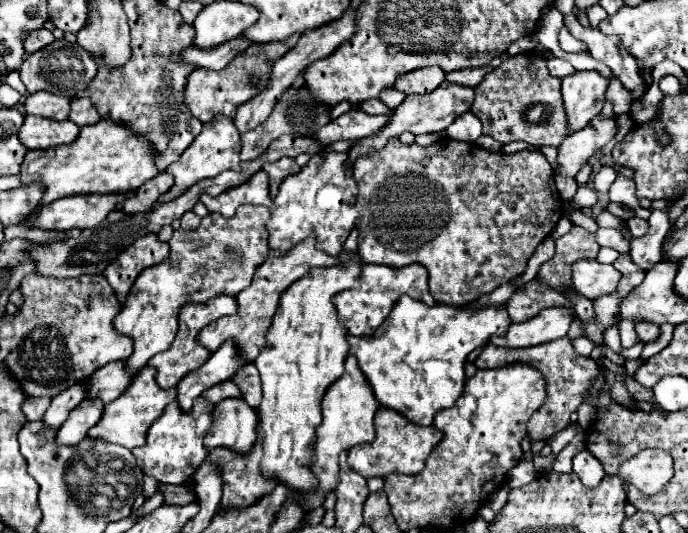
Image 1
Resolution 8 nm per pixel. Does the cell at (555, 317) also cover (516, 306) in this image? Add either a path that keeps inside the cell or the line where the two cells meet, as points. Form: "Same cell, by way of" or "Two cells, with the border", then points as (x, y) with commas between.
Two cells, with the border (511, 323), (527, 322), (528, 320), (535, 318), (542, 310), (553, 307), (570, 309), (574, 312)

